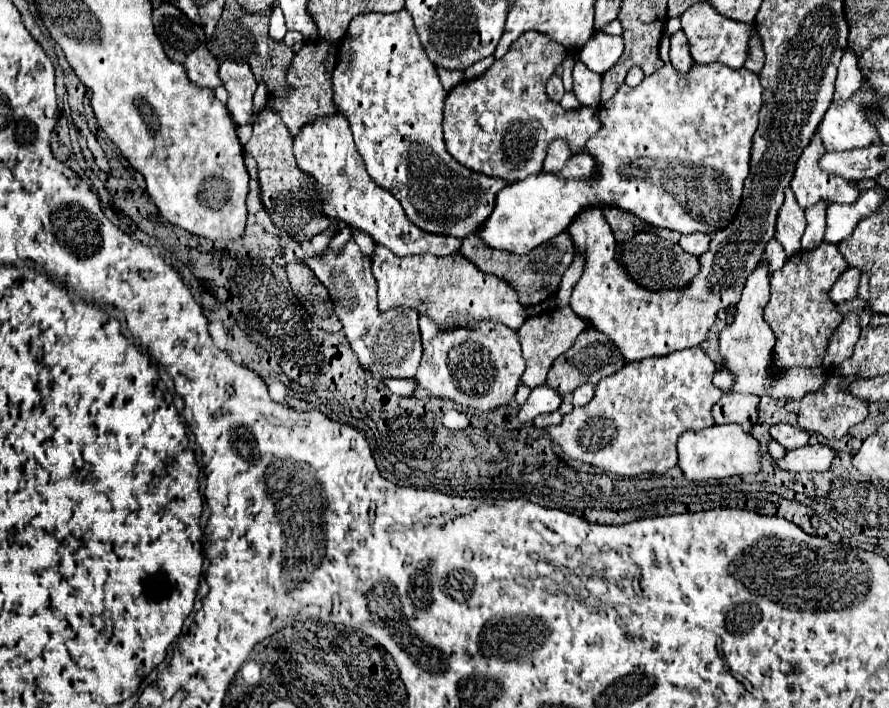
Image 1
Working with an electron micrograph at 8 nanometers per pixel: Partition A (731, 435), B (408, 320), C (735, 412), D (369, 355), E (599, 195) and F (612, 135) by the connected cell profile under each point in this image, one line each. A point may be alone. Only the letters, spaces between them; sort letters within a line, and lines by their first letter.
A
B D
C
E F

